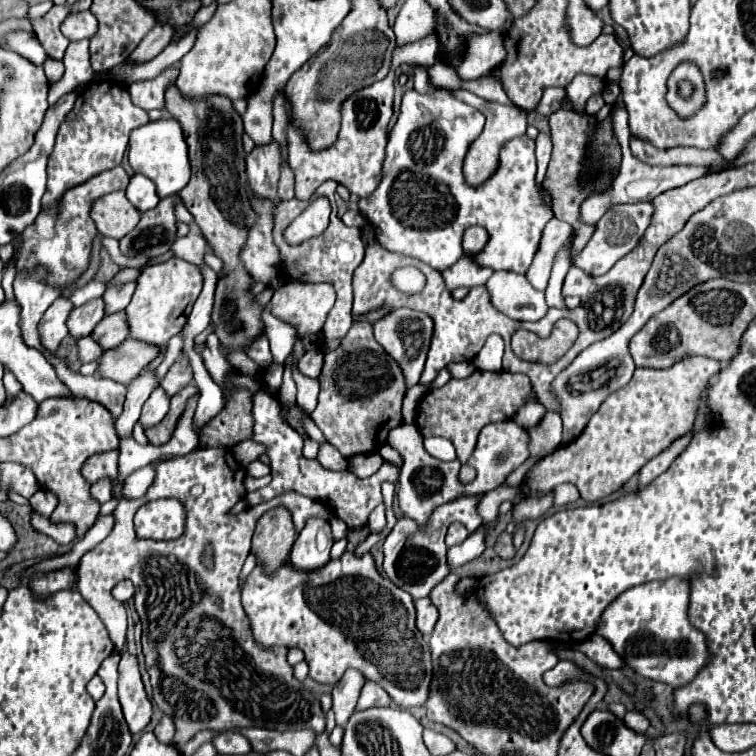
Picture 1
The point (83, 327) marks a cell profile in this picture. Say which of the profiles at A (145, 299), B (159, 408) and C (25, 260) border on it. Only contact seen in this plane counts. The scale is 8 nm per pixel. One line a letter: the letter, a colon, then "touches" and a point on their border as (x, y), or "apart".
A: apart
B: apart
C: apart

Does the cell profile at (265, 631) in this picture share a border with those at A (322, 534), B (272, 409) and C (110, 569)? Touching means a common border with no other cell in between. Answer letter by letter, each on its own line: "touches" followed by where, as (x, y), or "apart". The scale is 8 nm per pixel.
A: touches (306, 572)
B: touches (357, 527)
C: touches (254, 639)

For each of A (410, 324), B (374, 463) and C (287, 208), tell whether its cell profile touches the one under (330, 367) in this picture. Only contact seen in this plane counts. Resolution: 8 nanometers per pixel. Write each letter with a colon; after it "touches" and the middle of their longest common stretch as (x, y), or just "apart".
A: touches (389, 355)
B: touches (362, 453)
C: touches (348, 330)

